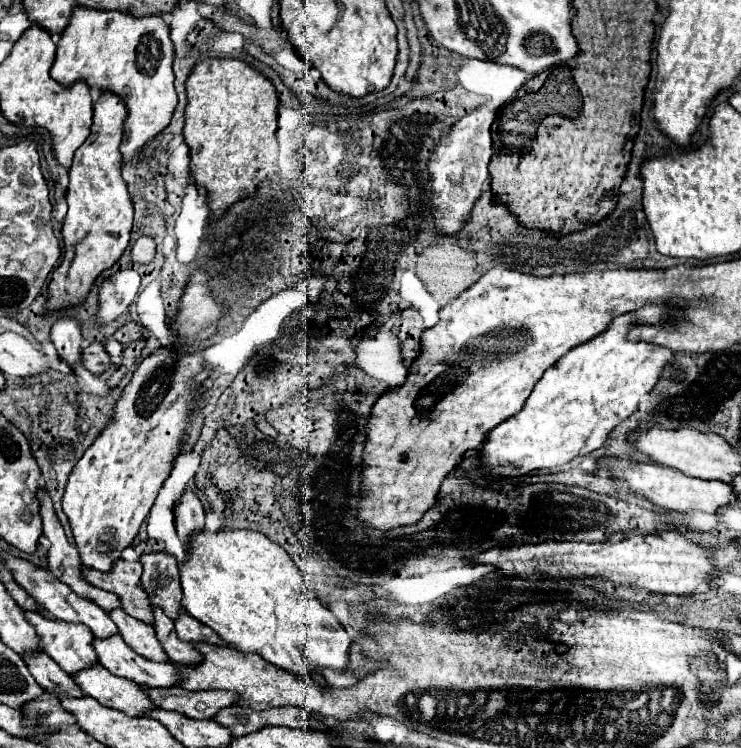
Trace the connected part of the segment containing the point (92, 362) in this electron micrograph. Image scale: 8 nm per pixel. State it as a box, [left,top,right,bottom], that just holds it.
[81,342,111,374]

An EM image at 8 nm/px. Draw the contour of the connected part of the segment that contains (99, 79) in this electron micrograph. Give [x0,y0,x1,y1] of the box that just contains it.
[51,6,177,162]

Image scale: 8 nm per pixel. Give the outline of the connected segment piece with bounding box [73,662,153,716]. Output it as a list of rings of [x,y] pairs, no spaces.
[[[99,662],[83,668],[79,674],[75,672],[73,680],[97,702],[109,708],[119,708],[125,714],[129,712],[131,716],[143,716],[153,708],[153,702],[137,684],[107,672],[107,668],[103,668]]]

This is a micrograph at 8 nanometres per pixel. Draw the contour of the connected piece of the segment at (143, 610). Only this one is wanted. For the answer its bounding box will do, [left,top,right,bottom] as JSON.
[81,560,153,624]

